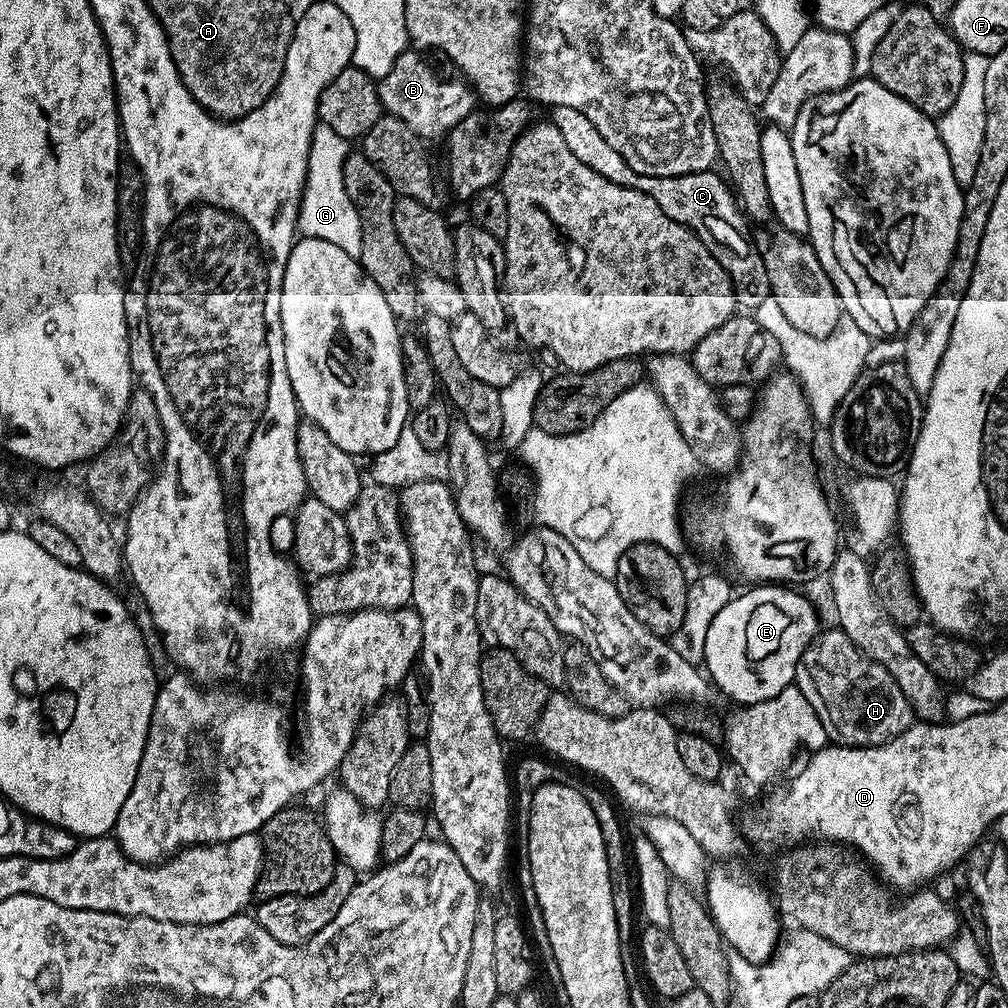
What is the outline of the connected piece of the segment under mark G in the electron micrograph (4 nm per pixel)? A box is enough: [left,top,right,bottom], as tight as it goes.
[296,127,362,258]

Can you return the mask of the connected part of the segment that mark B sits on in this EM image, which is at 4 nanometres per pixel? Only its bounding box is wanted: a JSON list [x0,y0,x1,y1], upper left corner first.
[377,48,478,139]

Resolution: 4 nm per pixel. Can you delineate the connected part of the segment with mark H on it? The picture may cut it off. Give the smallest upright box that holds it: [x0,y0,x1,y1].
[795,630,914,748]

